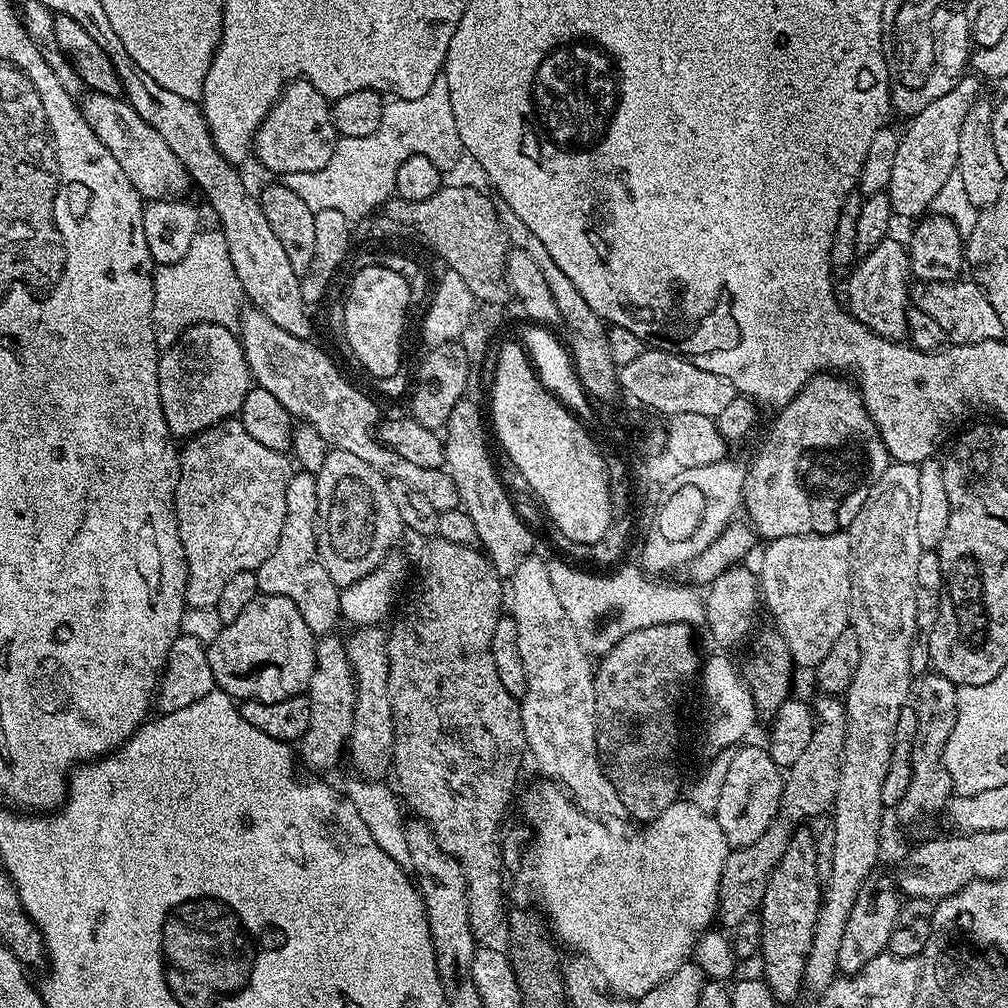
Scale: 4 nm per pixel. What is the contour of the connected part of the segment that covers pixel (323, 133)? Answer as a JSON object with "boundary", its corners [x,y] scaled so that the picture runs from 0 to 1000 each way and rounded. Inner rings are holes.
{"boundary":[[[292,79],[283,86],[279,96],[266,111],[266,116],[260,121],[260,125],[254,130],[252,140],[252,155],[258,158],[262,167],[270,171],[285,173],[287,171],[314,171],[327,161],[327,157],[333,148],[335,132],[329,120],[329,103],[326,96],[316,91],[307,79]]]}

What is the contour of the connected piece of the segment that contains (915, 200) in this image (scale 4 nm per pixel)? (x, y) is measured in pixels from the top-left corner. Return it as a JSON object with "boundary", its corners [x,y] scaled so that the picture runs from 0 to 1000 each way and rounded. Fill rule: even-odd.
{"boundary":[[[971,74],[953,75],[946,89],[935,93],[935,97],[927,97],[919,109],[900,120],[901,128],[896,128],[880,188],[883,204],[890,215],[916,215],[926,205],[929,193],[942,173],[948,170],[950,133],[954,133],[954,121],[958,121],[958,113],[962,113],[968,100],[973,98],[972,82],[974,79]]]}

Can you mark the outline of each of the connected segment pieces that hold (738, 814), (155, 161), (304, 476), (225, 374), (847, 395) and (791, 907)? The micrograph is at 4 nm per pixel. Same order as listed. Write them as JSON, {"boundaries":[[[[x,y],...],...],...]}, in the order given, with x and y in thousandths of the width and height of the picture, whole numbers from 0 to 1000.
{"boundaries":[[[[731,741],[726,746],[724,764],[720,764],[716,788],[712,791],[712,800],[708,807],[712,819],[716,819],[716,827],[720,827],[723,842],[744,839],[752,835],[756,827],[760,827],[764,815],[768,815],[772,808],[778,783],[776,762],[768,757],[761,741],[738,741]]],[[[88,90],[82,96],[81,110],[89,129],[97,133],[97,141],[101,141],[101,145],[105,145],[105,149],[113,153],[117,165],[121,165],[125,177],[129,177],[139,195],[150,200],[184,193],[182,190],[188,187],[188,176],[181,161],[177,161],[177,153],[173,153],[169,145],[165,145],[165,140],[150,125],[141,121],[137,109],[130,107],[126,99]]],[[[291,467],[284,482],[284,514],[280,514],[280,530],[276,530],[276,542],[254,563],[254,572],[258,587],[264,591],[288,593],[296,601],[296,609],[304,616],[304,621],[315,633],[330,626],[333,618],[338,618],[337,584],[323,569],[319,554],[315,550],[313,537],[313,507],[315,506],[315,482],[309,468]]],[[[204,320],[188,323],[170,345],[164,345],[159,349],[157,379],[165,423],[167,430],[173,435],[189,435],[194,430],[202,429],[208,423],[218,420],[219,417],[233,414],[240,399],[244,399],[247,385],[252,381],[237,332],[225,322]]],[[[811,371],[798,380],[798,386],[783,399],[778,405],[769,410],[770,418],[766,421],[766,426],[758,433],[758,441],[750,448],[750,453],[746,456],[746,461],[741,461],[738,469],[738,495],[736,497],[736,508],[741,519],[755,537],[771,536],[781,532],[799,532],[807,528],[808,530],[823,530],[824,528],[837,528],[851,514],[851,506],[861,493],[861,485],[866,484],[875,474],[875,470],[881,465],[883,453],[879,442],[875,438],[873,429],[869,426],[861,414],[860,407],[857,406],[857,394],[854,393],[852,385],[848,384],[844,376],[833,371]]],[[[802,819],[791,820],[790,826],[784,831],[784,835],[780,839],[780,847],[776,847],[776,855],[772,855],[772,859],[768,859],[768,867],[764,867],[764,875],[760,879],[760,887],[756,890],[752,900],[752,908],[755,915],[755,938],[753,947],[758,948],[758,964],[756,971],[762,976],[767,984],[767,989],[775,997],[782,996],[794,983],[799,983],[798,963],[800,962],[801,950],[804,946],[805,936],[808,935],[809,916],[812,915],[813,901],[815,894],[815,875],[812,871],[812,847],[810,846],[810,825],[807,822],[798,821]]]]}

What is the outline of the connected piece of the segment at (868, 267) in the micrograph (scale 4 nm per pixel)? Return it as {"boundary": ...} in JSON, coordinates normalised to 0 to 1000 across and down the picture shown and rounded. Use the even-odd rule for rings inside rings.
{"boundary":[[[878,236],[867,244],[867,248],[856,251],[851,261],[840,271],[841,298],[839,297],[840,309],[845,311],[846,315],[855,319],[855,323],[864,325],[880,337],[893,339],[901,332],[901,312],[899,307],[903,302],[903,269],[901,259],[901,248],[896,241],[894,243],[886,236]]]}

